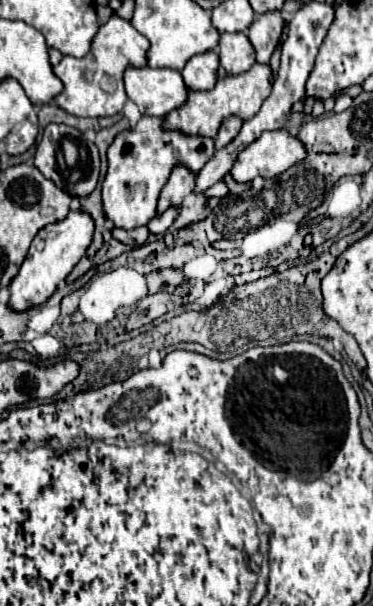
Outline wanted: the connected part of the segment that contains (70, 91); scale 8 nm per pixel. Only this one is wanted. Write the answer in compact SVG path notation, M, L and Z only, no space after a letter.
M112 16L104 26L100 26L94 42L92 42L92 50L90 54L86 54L84 58L74 58L74 56L64 56L62 62L58 66L54 66L54 74L64 82L64 90L62 94L56 98L56 104L60 108L64 108L66 112L74 114L74 116L114 116L118 112L122 112L128 96L124 90L124 70L134 66L134 68L144 68L146 62L146 50L150 48L150 42L138 32L134 30L134 26L128 20L122 20L120 16Z

